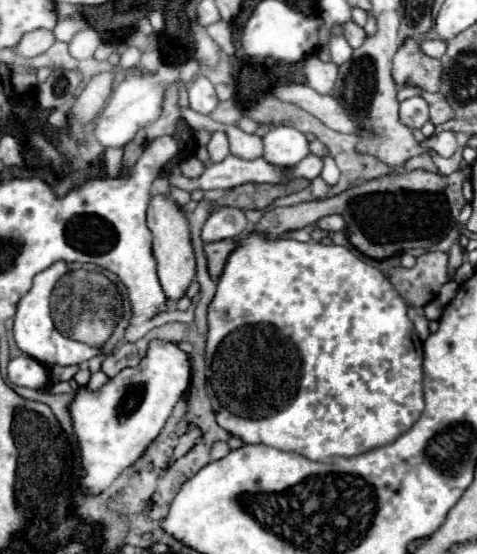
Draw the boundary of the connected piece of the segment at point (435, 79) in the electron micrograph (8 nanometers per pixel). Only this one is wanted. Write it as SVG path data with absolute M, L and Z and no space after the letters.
M408 37L398 47L394 55L392 77L400 87L416 85L416 87L422 87L424 91L436 93L440 89L440 75L442 75L440 61L424 55L416 39Z

